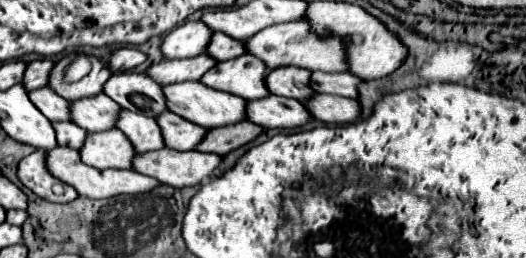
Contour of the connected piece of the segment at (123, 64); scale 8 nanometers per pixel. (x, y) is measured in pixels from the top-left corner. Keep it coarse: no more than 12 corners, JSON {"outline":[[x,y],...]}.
{"outline":[[122,47],[110,53],[108,67],[132,71],[146,55],[138,49]]}

